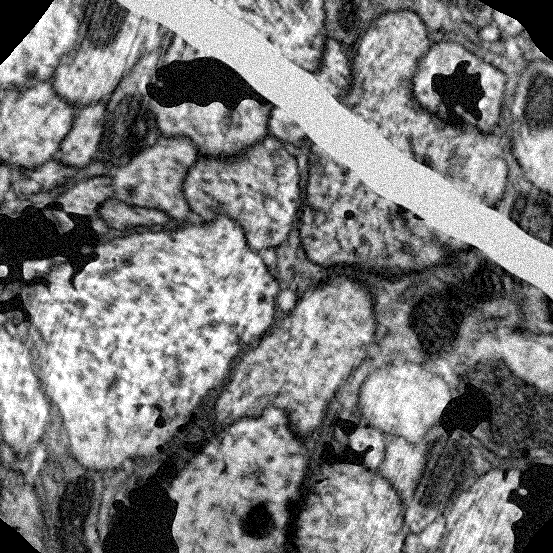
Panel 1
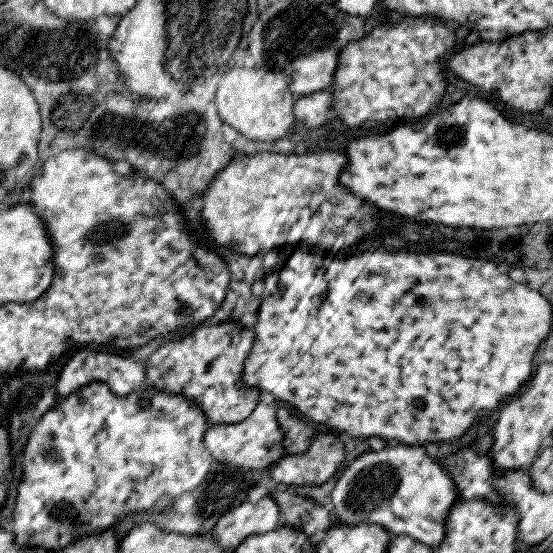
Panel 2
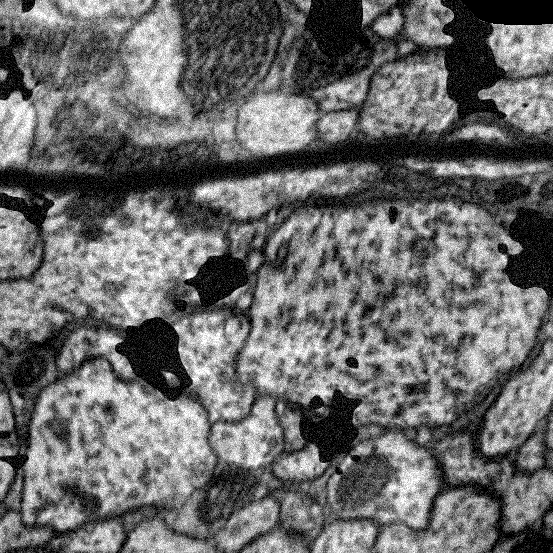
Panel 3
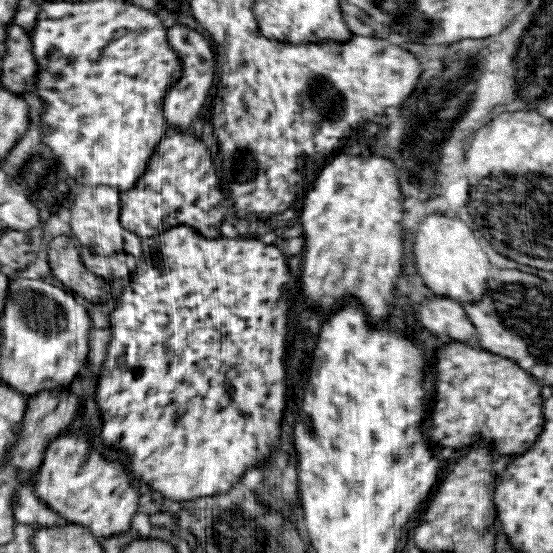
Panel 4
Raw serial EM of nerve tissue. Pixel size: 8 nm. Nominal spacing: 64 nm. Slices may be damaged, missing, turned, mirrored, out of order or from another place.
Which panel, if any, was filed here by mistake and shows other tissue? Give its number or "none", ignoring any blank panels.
none

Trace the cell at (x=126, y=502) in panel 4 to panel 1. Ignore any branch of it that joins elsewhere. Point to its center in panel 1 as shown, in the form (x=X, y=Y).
(x=6, y=360)

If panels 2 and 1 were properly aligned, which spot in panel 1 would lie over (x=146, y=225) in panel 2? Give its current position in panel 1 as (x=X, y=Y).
(x=393, y=227)

